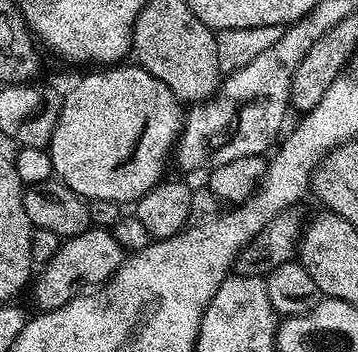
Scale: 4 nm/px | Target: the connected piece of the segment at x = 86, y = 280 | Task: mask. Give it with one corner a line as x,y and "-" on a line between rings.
89,227
81,235
68,237
46,265
38,270
35,281
35,301
40,310
56,309
69,303
88,287
105,281
121,265
125,252
103,227

